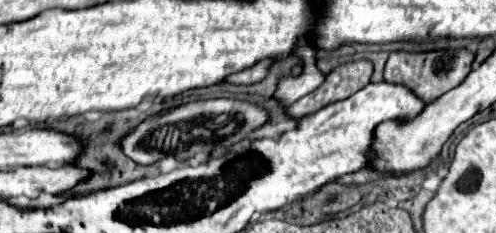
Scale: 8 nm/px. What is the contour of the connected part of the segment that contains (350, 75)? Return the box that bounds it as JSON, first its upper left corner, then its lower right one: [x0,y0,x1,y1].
[287,62,373,118]

